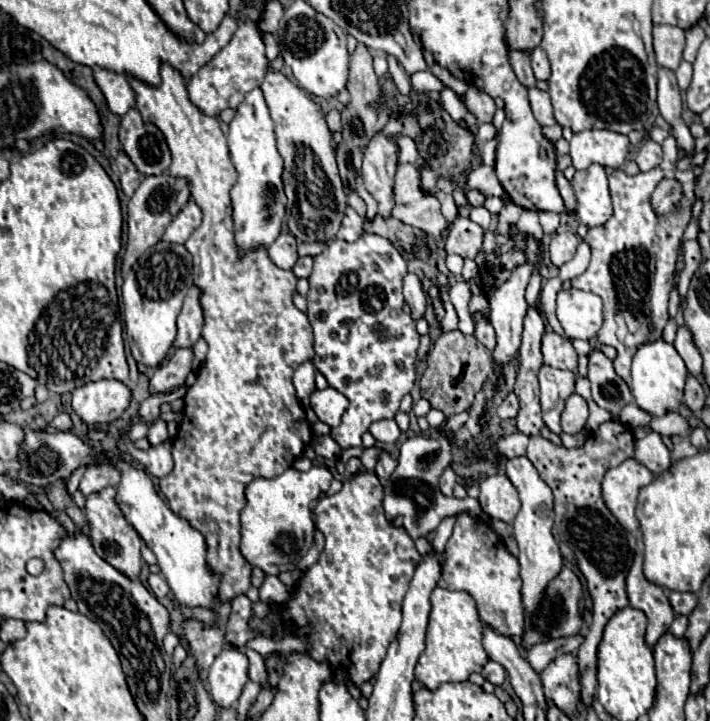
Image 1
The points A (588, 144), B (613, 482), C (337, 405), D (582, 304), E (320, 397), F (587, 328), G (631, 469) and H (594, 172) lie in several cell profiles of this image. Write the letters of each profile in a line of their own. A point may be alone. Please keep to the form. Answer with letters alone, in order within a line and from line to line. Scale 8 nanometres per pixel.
A
B G
C E
D F
H

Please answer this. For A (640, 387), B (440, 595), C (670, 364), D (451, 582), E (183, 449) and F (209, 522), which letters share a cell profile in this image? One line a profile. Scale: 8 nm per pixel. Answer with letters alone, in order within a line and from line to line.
A C
B
D
E F

